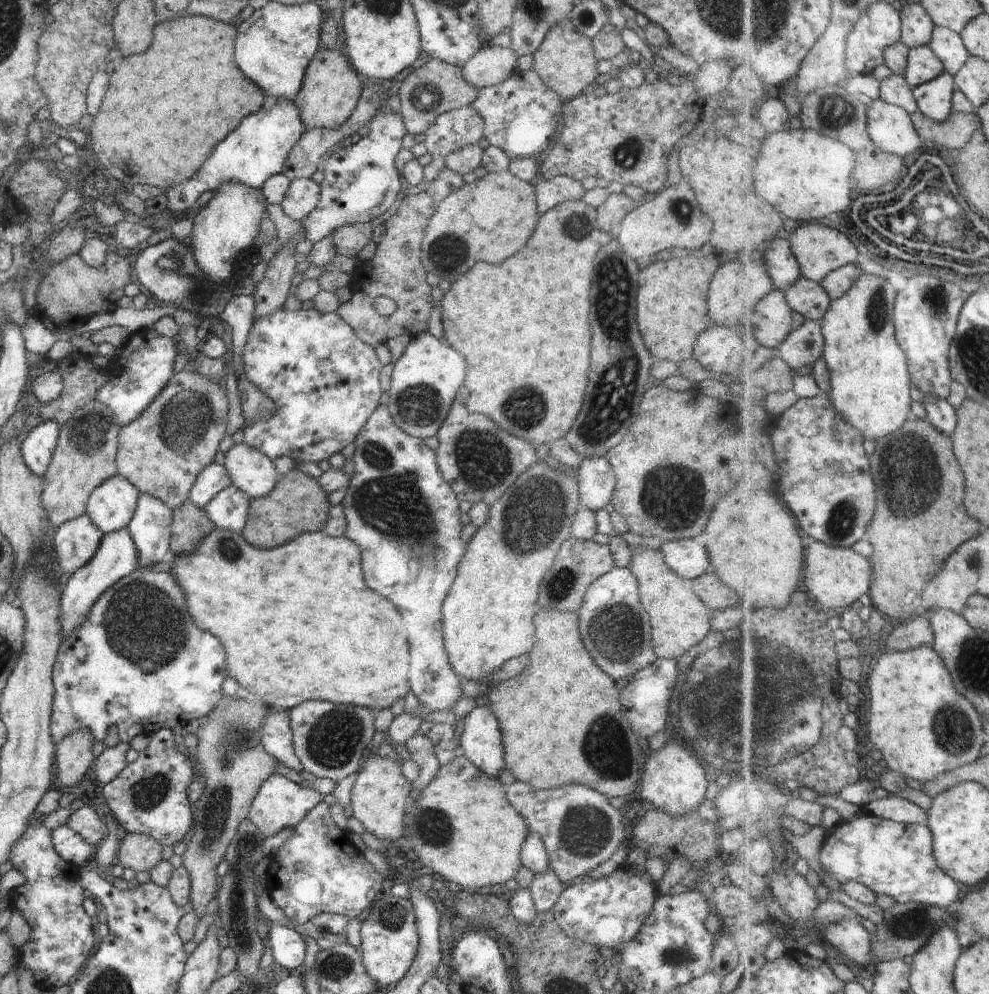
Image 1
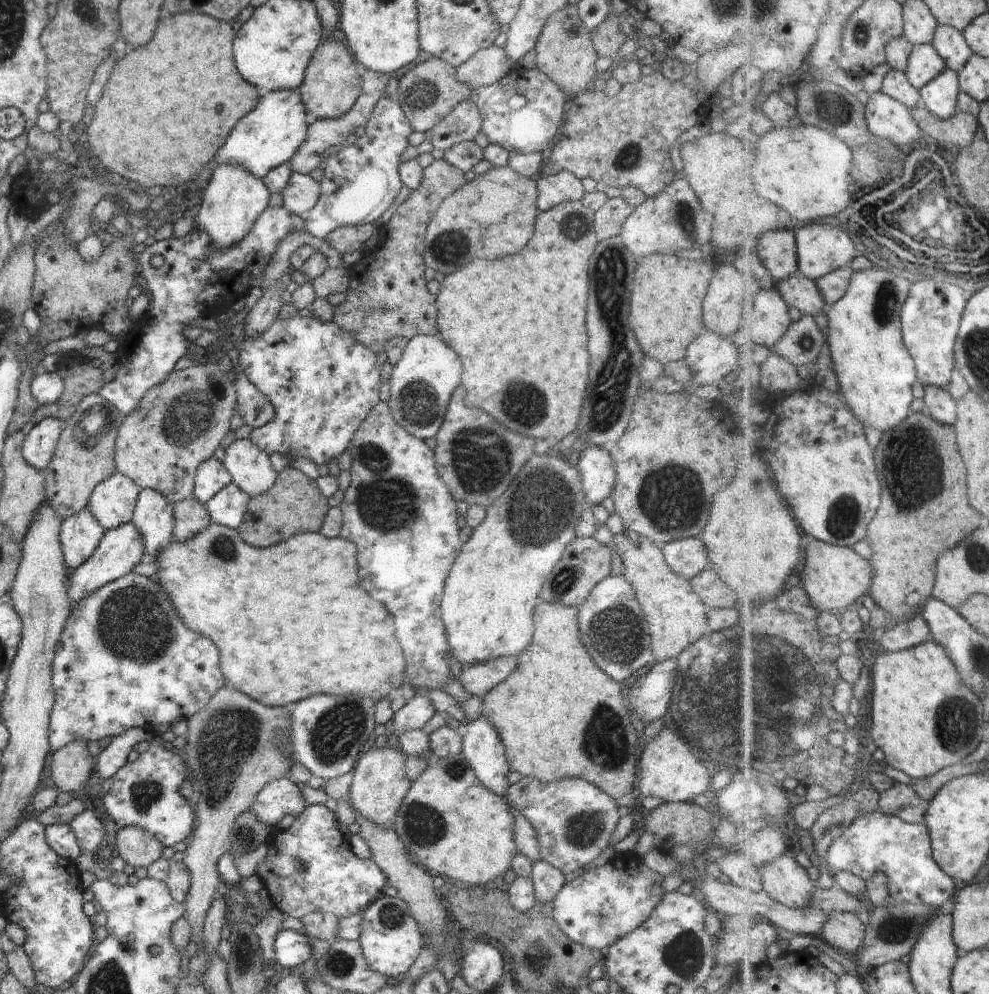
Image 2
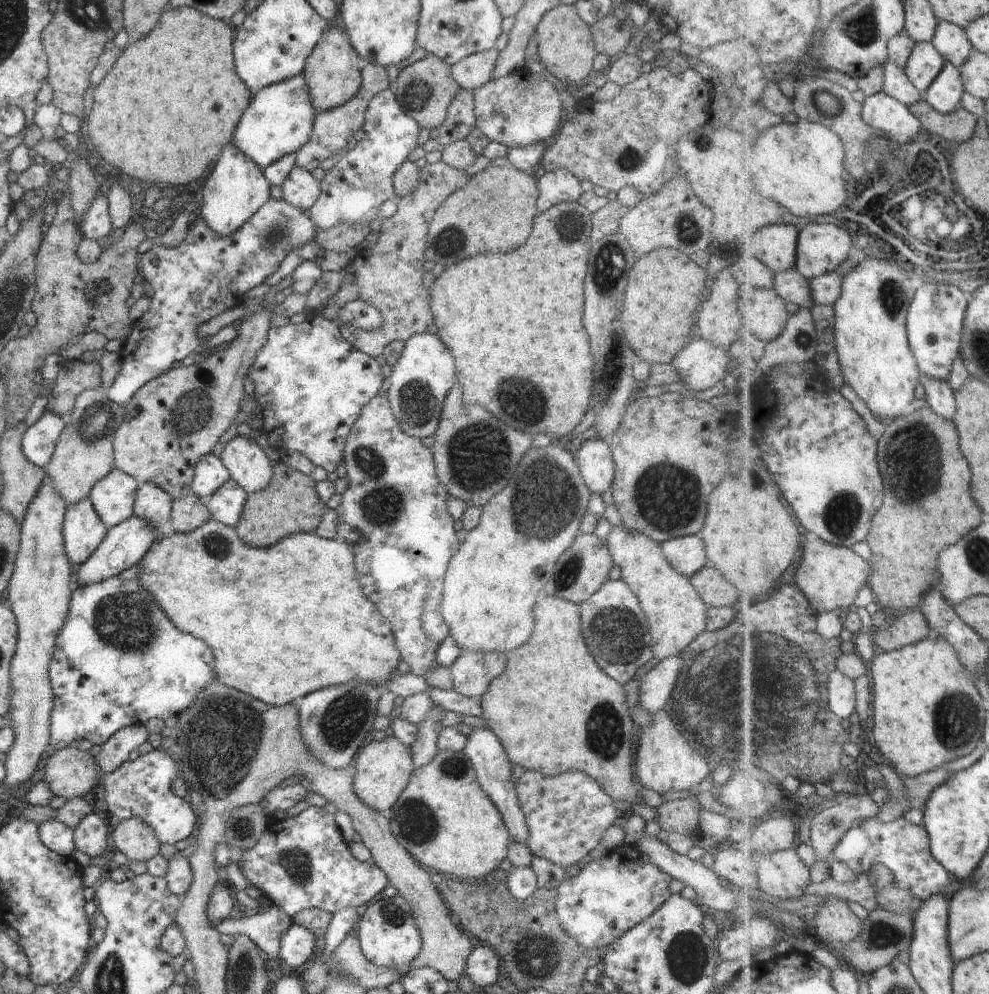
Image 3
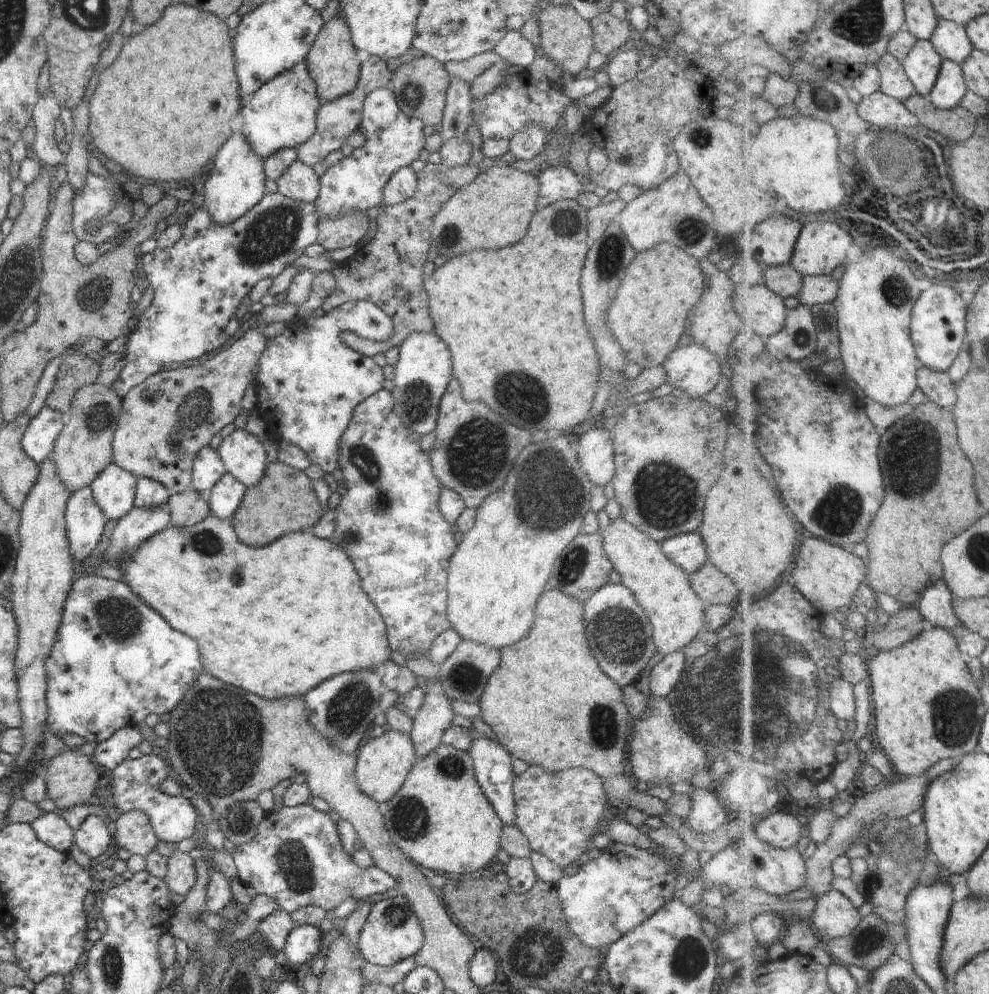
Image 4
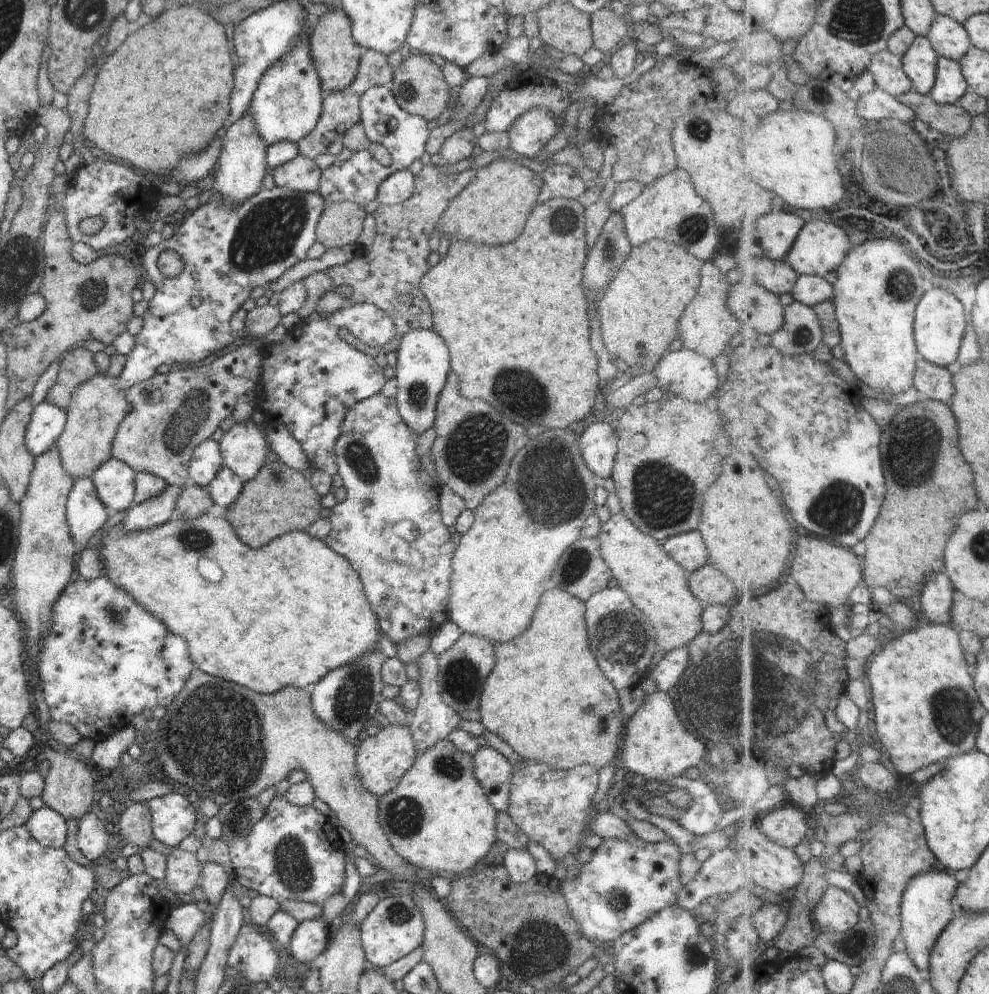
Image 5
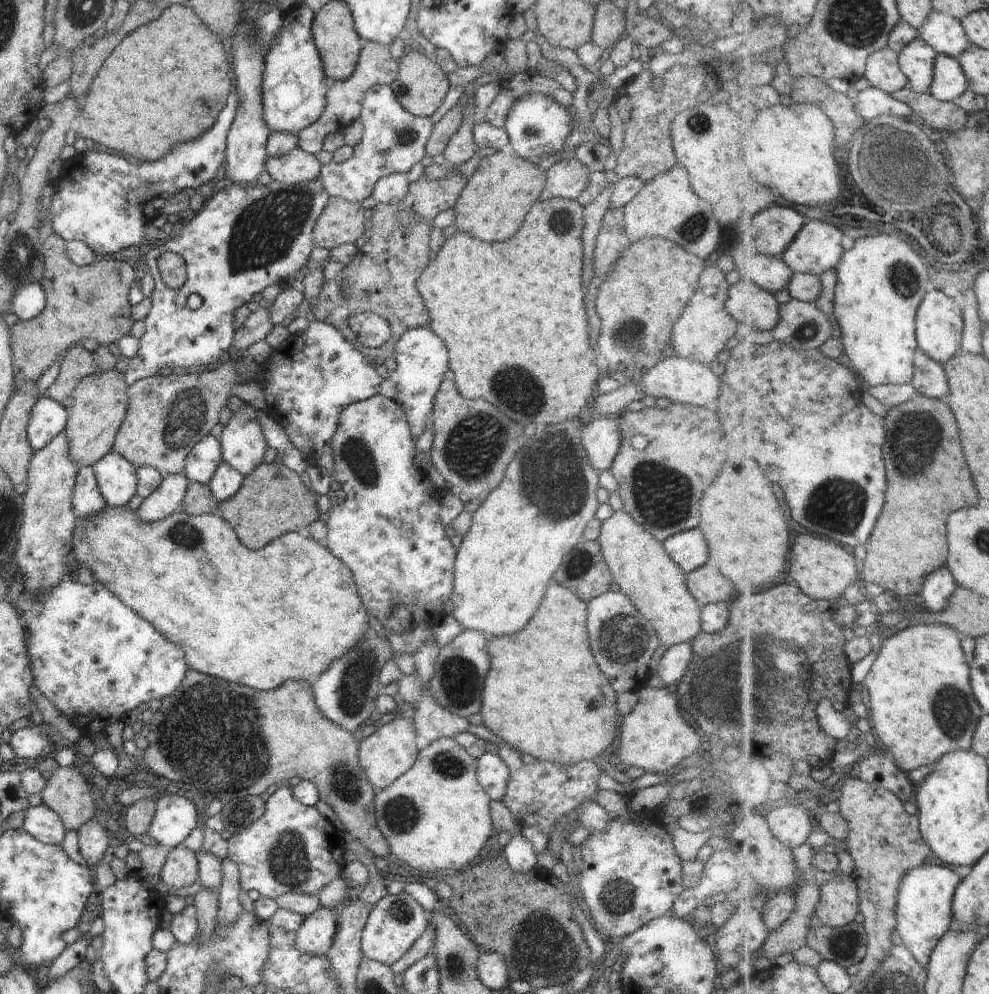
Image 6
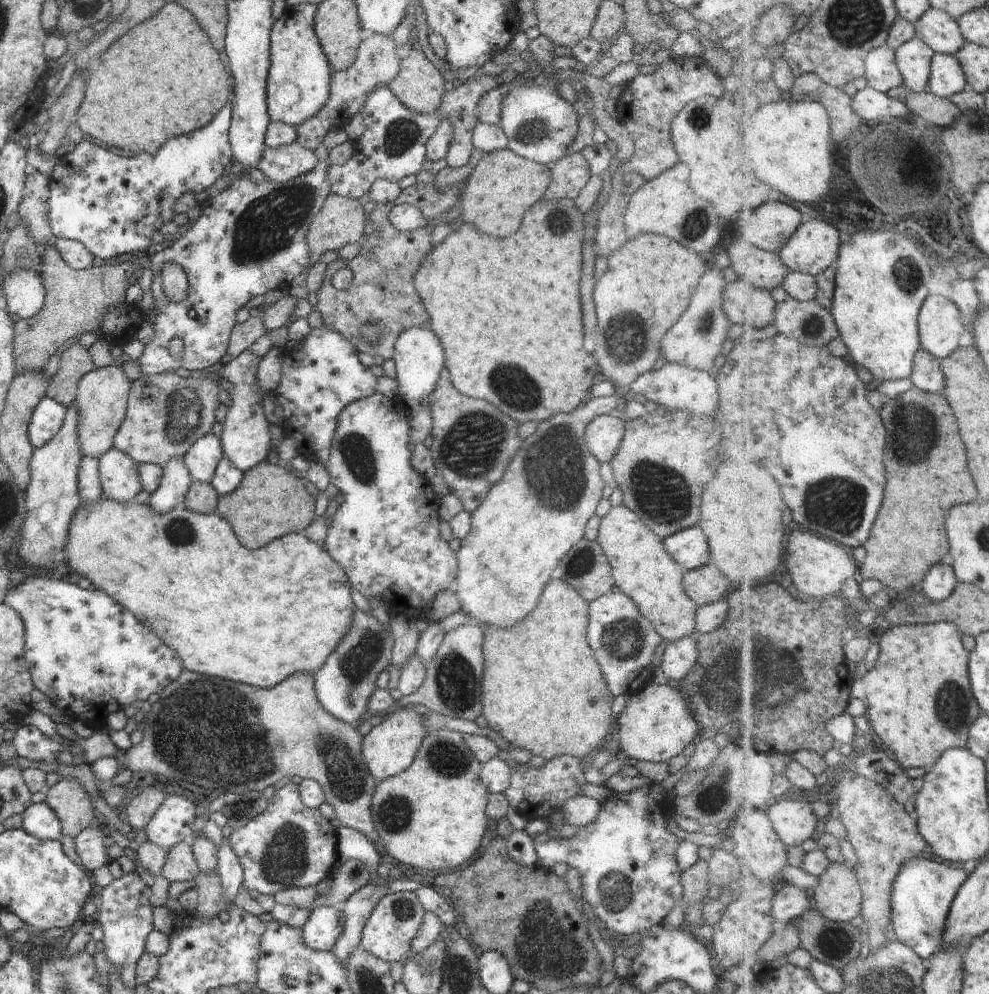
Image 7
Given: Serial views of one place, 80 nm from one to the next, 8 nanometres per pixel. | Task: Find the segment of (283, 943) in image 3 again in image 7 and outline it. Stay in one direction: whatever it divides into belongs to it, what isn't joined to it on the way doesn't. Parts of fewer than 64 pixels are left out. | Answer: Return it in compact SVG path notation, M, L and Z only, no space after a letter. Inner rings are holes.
M318 906L301 927L302 942L316 952L328 952L340 938L342 926L344 914L339 907Z

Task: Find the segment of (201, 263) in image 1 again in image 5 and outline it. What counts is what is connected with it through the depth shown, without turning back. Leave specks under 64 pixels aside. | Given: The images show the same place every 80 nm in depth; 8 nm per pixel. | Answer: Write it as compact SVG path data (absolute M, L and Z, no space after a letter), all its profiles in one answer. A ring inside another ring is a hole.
M248 111L227 129L222 138L220 154L218 154L216 167L212 173L214 177L212 193L216 198L222 198L224 204L230 202L234 206L234 204L248 202L248 198L254 198L263 188L262 181L268 173L266 166L267 146L260 138L260 134L256 134L256 128L252 126L252 118L250 118Z

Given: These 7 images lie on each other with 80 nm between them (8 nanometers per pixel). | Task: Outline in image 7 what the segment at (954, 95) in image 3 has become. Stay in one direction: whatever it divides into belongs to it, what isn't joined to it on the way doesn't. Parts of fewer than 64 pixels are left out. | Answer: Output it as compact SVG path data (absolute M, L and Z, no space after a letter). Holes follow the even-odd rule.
M938 53L933 62L930 92L949 98L968 88L967 71L957 55Z

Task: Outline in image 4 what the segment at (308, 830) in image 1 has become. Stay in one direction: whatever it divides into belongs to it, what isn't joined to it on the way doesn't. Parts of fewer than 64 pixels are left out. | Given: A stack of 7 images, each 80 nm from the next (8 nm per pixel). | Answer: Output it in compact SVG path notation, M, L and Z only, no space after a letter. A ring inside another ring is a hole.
M309 804L273 808L266 812L265 817L257 824L253 839L235 846L231 855L237 868L237 878L245 886L254 888L258 895L275 900L279 908L288 914L308 905L322 907L328 911L336 908L346 897L352 897L360 903L377 892L386 892L390 888L398 889L396 879L380 867L374 864L369 869L363 869L346 854L336 825L328 814Z

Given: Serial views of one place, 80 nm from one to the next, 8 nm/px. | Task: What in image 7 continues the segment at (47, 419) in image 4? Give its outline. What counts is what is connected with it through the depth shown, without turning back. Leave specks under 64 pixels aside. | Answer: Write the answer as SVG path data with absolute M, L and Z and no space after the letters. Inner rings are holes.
M48 397L42 398L32 412L28 426L29 442L34 450L48 443L63 426L68 410Z

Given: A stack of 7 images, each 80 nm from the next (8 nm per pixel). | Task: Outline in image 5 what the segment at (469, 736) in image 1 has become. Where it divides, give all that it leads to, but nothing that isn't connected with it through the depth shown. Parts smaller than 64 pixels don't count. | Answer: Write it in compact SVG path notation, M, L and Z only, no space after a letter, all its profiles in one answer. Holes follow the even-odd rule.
M479 746L473 755L474 777L488 802L500 814L508 814L512 764L504 754L490 746Z

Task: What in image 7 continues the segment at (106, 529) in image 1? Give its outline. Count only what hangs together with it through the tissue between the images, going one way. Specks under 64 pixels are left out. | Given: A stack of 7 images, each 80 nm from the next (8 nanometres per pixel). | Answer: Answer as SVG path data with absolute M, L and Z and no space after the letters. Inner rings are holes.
M114 447L98 458L103 495L114 502L135 500L135 496L141 492L136 466L128 454Z

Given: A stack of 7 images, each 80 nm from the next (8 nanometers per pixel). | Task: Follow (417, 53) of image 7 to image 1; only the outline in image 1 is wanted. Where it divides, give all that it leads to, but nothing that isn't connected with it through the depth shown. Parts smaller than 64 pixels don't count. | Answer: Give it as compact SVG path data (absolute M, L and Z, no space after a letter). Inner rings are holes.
M431 59L423 67L411 72L405 80L402 80L398 88L399 113L403 118L405 129L415 135L425 132L439 114L470 105L476 98L477 92L475 86L464 80L460 67Z

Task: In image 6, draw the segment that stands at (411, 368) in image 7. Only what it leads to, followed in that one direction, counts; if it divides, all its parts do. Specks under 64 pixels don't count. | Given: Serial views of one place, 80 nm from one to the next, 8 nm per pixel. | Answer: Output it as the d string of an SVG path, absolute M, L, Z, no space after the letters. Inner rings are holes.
M416 328L404 332L394 349L396 371L393 379L398 386L395 401L402 408L412 437L416 440L432 422L434 398L444 380L444 374L449 370L448 350L444 342L429 328Z

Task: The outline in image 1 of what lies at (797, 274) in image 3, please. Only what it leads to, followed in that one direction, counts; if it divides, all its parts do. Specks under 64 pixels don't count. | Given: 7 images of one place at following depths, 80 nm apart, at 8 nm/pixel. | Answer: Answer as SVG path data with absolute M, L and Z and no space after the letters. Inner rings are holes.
M804 276L785 293L791 307L800 312L806 320L823 321L833 303L831 294L828 294L822 283Z

